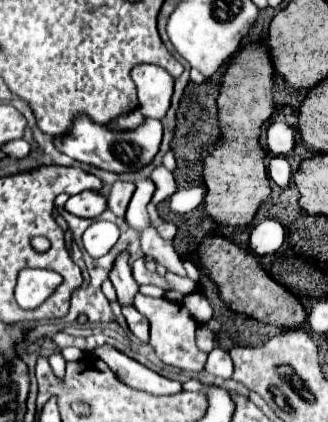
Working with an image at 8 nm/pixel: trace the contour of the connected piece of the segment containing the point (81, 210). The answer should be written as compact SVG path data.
M82 191L66 201L66 211L78 217L98 217L106 209L106 197L98 191Z

